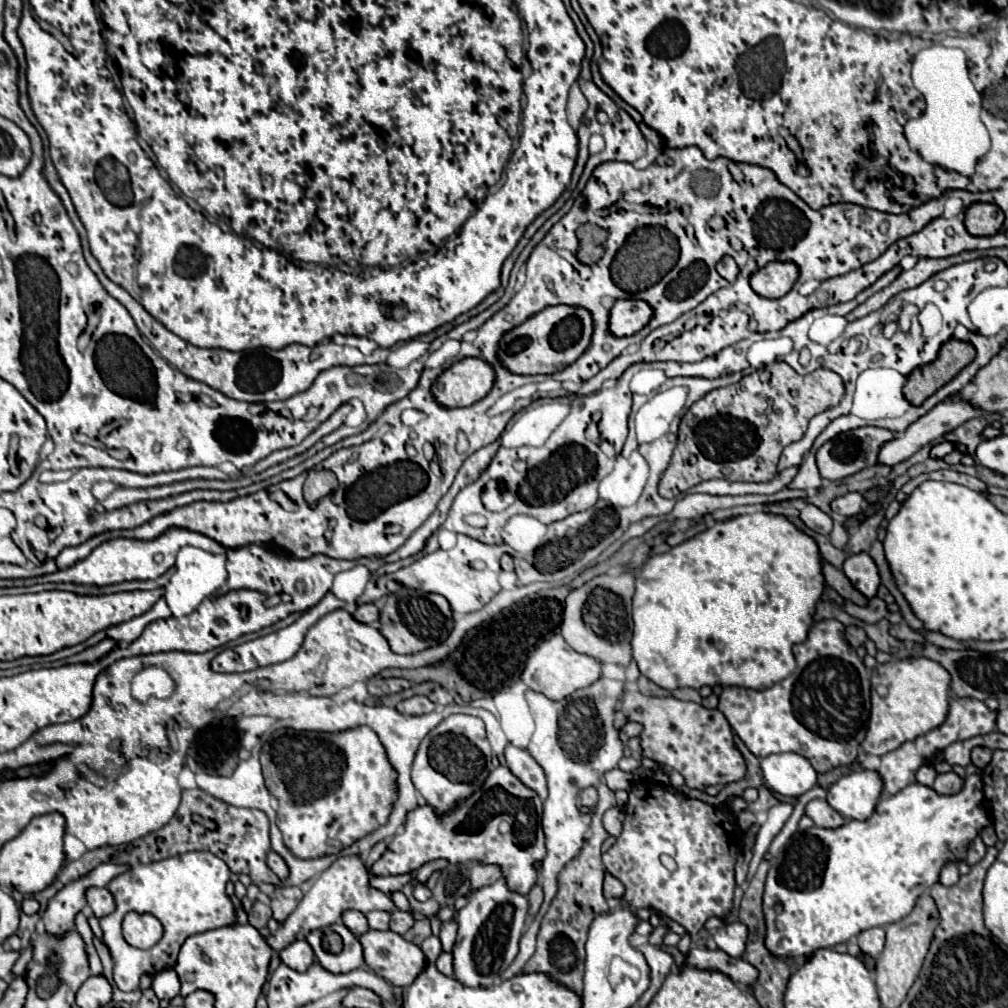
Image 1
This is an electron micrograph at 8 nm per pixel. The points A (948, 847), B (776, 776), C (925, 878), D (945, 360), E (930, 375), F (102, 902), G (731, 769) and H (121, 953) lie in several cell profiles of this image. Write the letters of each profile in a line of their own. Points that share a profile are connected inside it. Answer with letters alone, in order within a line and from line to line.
A C
B
D E
F
G
H

